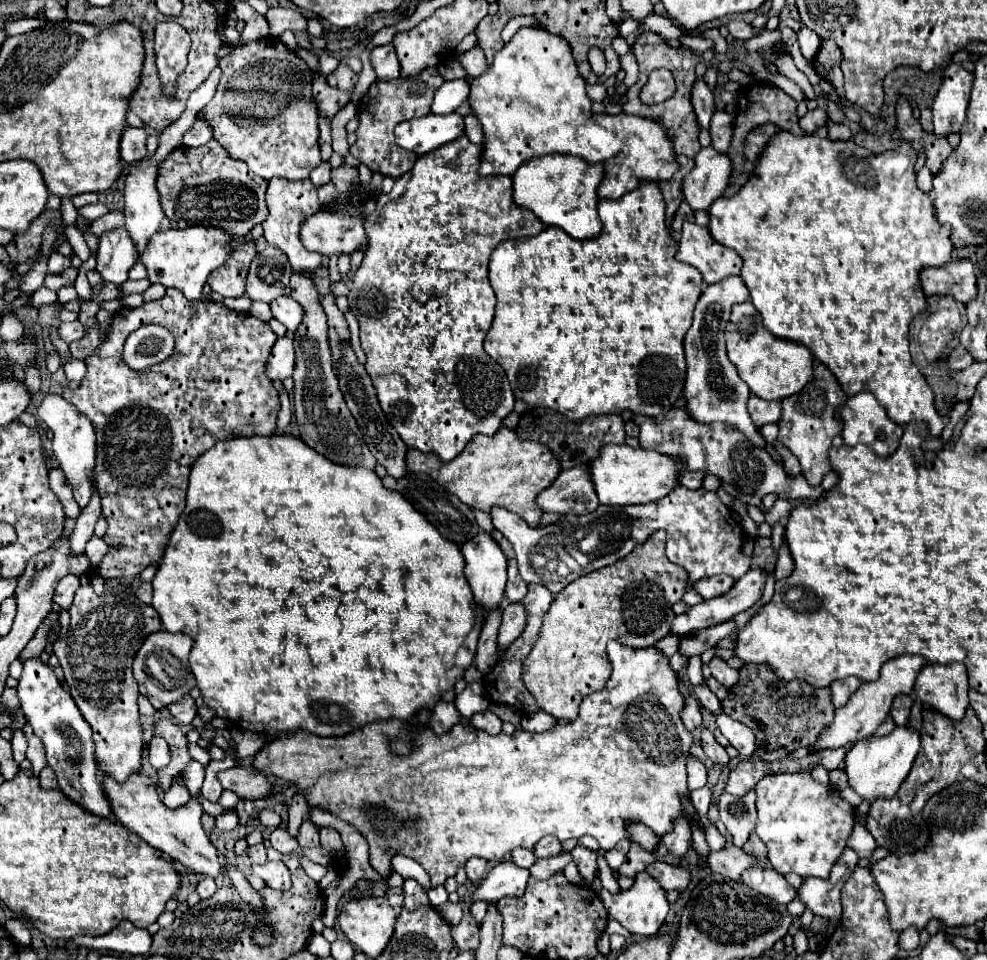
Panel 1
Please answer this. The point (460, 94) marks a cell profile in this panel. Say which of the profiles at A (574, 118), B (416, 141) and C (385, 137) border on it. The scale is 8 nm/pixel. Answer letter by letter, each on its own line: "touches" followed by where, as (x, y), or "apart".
A: touches (469, 89)
B: touches (441, 114)
C: touches (434, 94)

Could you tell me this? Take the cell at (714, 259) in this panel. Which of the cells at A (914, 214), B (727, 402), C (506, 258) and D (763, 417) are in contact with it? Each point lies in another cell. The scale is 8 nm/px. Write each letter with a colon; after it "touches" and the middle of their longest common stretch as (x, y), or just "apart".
A: touches (726, 247)
B: touches (722, 279)
C: touches (688, 264)
D: apart

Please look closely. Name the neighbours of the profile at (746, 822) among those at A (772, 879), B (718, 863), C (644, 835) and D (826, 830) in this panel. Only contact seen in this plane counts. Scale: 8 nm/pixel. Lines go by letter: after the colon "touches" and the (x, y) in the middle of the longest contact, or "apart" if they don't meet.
A: apart
B: touches (735, 845)
C: apart
D: touches (756, 809)

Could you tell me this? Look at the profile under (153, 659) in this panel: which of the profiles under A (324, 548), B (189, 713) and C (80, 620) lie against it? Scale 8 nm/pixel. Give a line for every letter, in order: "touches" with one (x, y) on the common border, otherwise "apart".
A: touches (181, 633)
B: touches (178, 699)
C: touches (133, 659)

